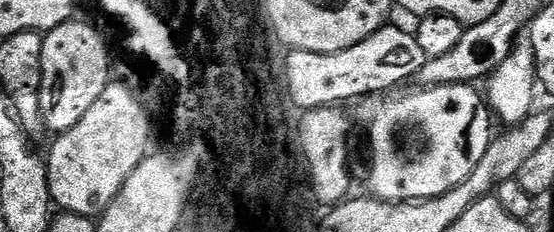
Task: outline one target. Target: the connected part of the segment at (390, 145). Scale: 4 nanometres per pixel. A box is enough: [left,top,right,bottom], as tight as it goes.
[366,83,492,203]

